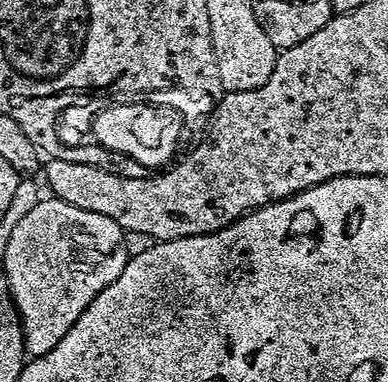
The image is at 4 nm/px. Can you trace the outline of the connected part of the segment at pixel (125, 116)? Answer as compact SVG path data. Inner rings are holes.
M143 101L134 102L137 103L111 104L102 110L92 125L93 140L115 154L132 157L148 169L163 166L170 161L168 159L176 149L182 127L184 128L184 120L178 110L172 107L150 105Z

